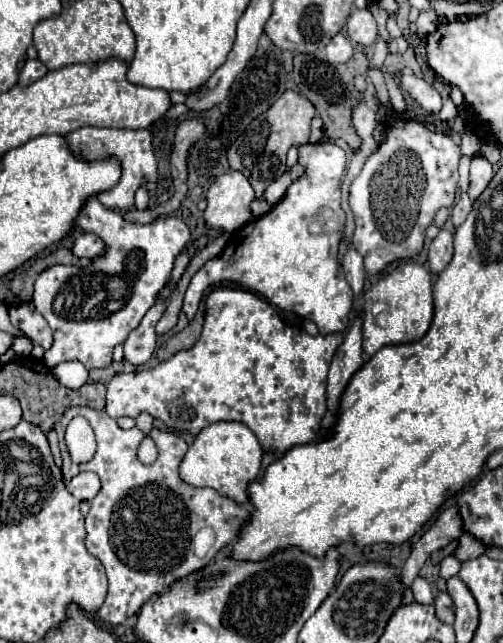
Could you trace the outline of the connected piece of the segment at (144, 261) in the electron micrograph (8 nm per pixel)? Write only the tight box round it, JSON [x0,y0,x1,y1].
[33,197,191,369]

